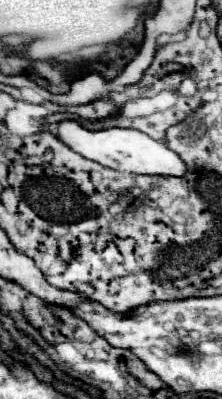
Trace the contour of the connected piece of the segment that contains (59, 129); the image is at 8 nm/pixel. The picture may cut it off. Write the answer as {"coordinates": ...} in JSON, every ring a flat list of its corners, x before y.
{"coordinates":[[62,120,56,124,56,138,76,154,94,160,106,168,132,174,162,174,162,176,184,176,186,166,178,154,174,154,164,142,158,142,132,128,104,128,86,130,76,120]]}

